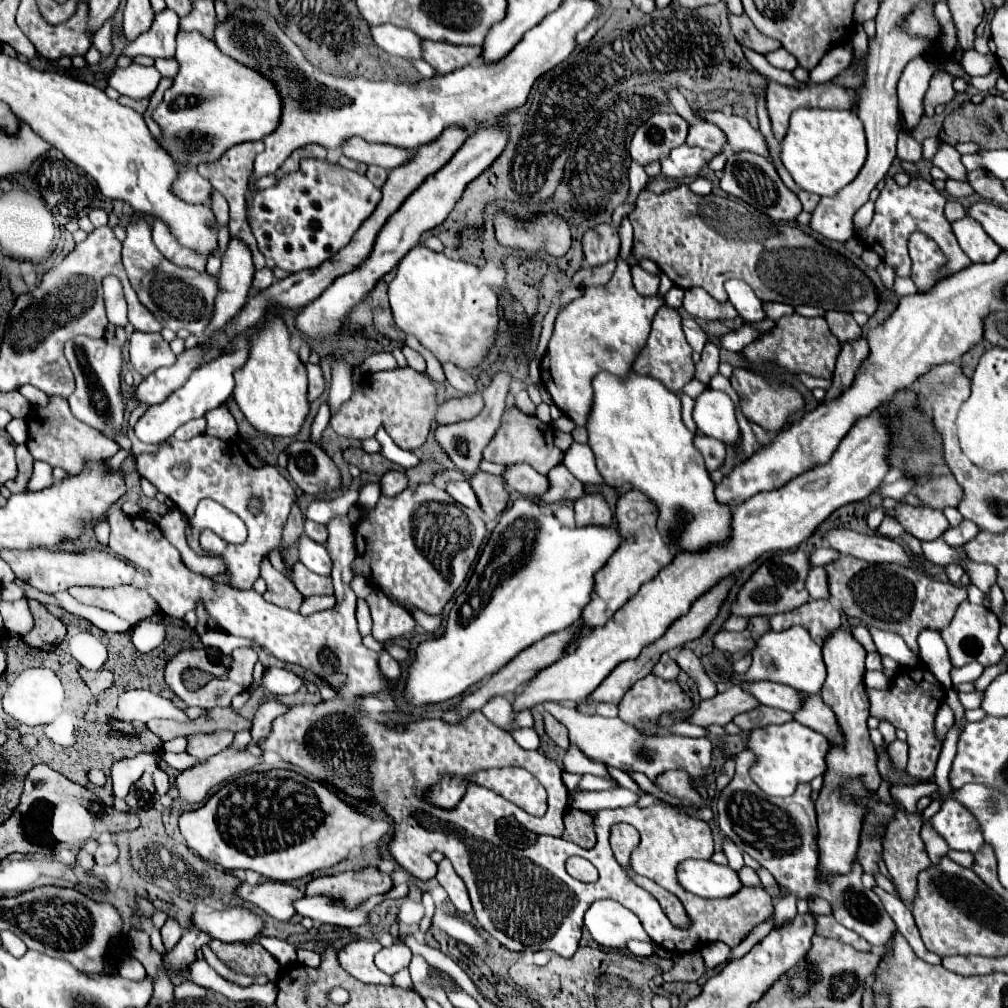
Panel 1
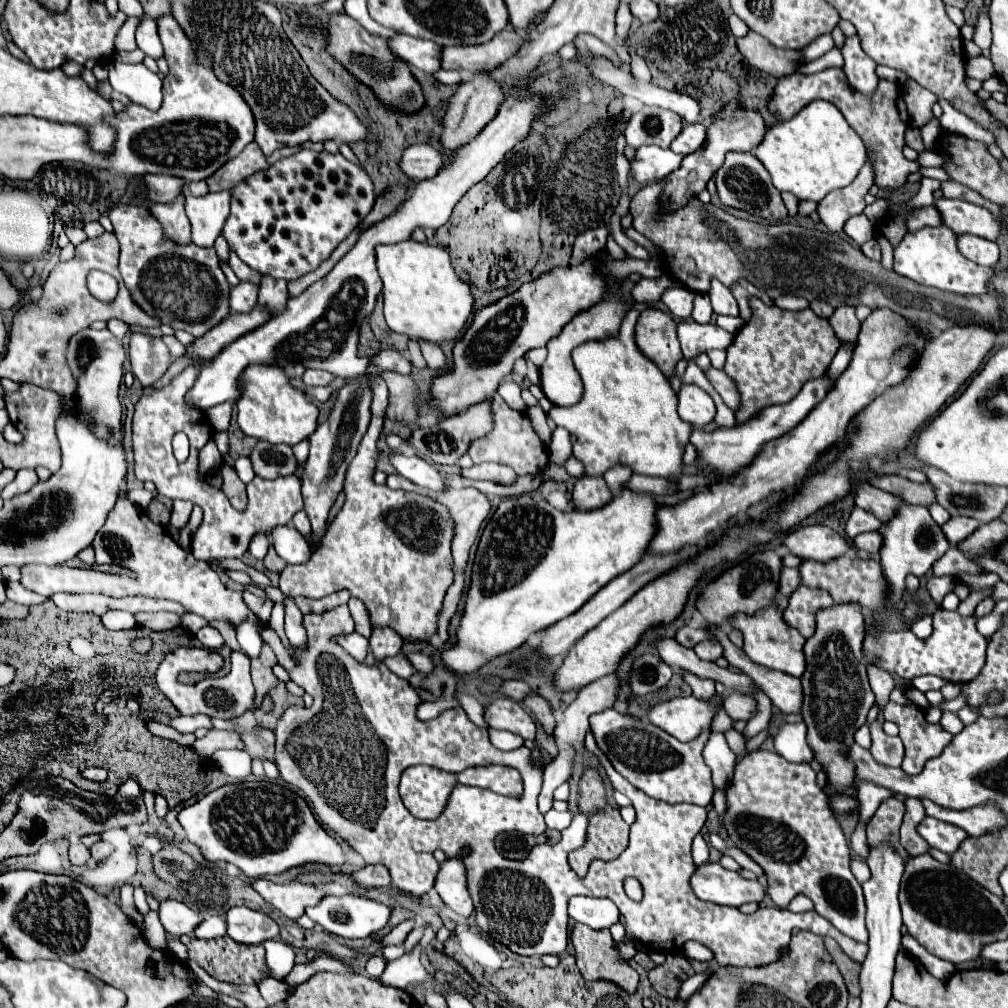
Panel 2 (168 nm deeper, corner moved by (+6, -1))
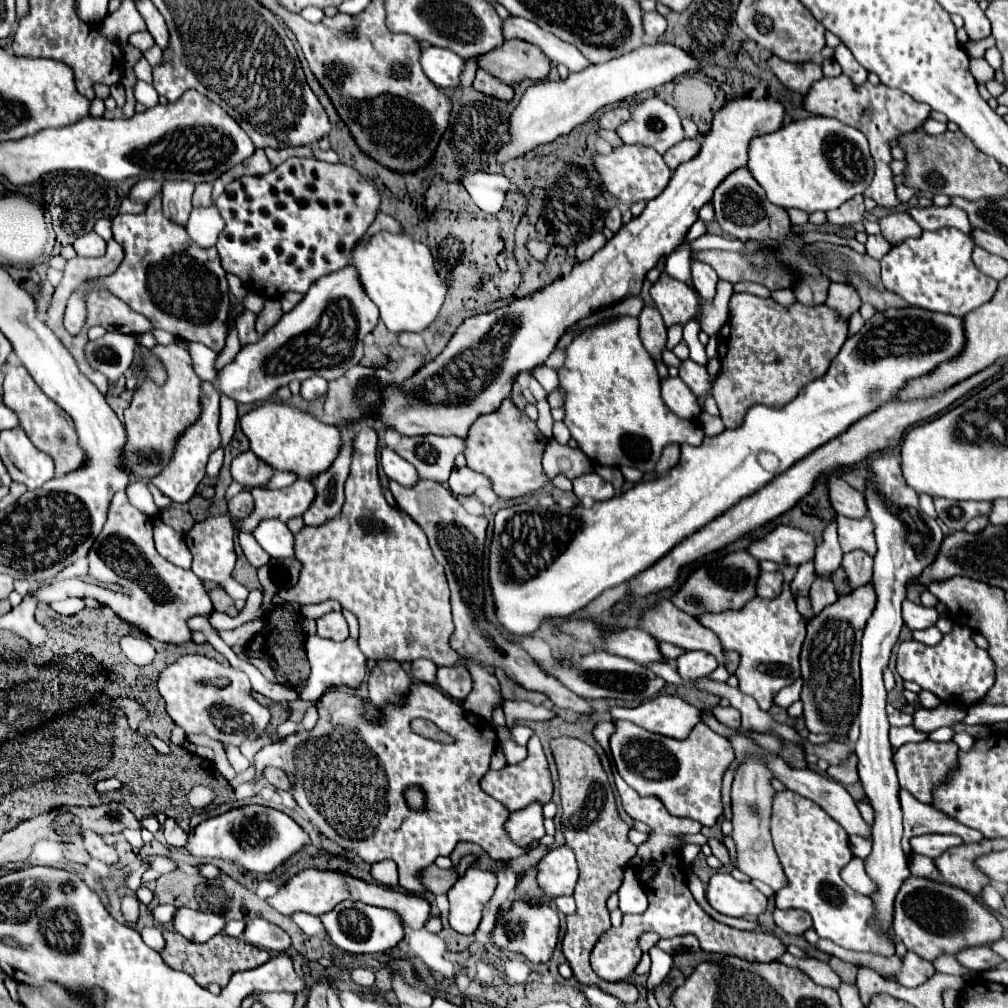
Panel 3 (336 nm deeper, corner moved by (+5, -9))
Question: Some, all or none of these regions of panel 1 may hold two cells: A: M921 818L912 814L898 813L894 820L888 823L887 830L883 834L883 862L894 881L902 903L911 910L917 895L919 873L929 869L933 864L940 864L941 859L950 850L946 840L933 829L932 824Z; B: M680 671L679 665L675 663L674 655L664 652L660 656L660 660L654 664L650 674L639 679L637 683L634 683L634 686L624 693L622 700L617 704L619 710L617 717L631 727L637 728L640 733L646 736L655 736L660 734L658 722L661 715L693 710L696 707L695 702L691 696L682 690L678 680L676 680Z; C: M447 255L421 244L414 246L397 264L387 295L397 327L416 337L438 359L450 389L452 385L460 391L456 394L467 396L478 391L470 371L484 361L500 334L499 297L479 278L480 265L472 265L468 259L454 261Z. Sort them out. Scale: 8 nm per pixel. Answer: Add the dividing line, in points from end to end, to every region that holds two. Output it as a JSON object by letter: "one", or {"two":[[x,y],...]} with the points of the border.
{"A":{"two":[[924,821],[919,830],[919,837],[929,860],[933,863]]},"B":{"two":[[651,672],[658,677],[675,680]]},"C":{"two":[[442,364],[452,362],[469,372]]}}

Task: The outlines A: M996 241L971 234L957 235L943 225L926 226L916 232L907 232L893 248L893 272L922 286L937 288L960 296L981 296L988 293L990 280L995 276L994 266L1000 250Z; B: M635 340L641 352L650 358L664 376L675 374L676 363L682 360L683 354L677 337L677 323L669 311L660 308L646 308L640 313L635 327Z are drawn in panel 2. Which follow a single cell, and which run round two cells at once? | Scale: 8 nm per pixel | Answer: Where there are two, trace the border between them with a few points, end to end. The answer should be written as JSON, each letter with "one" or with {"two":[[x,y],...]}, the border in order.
{"A":{"two":[[958,235],[956,246],[963,255],[975,263],[993,267]]},"B":"one"}

